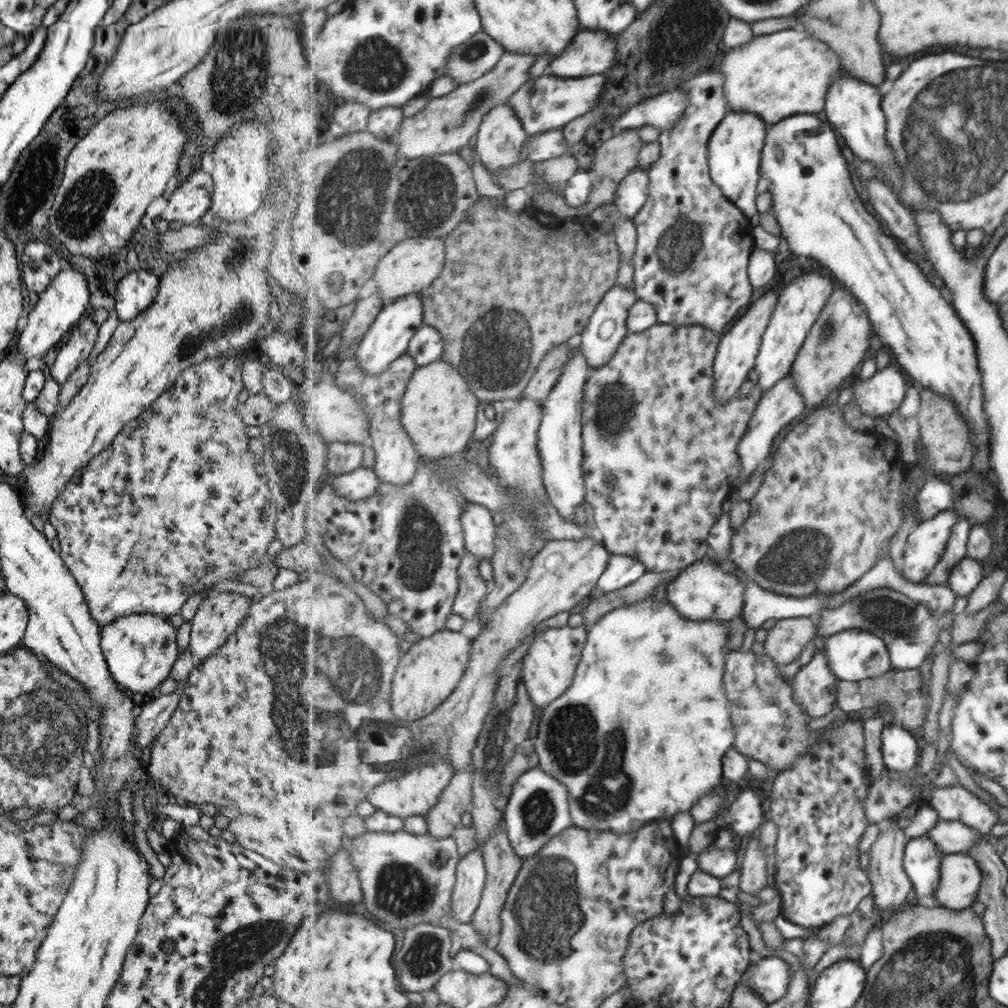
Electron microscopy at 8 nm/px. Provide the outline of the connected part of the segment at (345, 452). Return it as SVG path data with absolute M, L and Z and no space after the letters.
M333 442L328 444L326 469L329 475L341 475L358 470L363 464L365 444Z

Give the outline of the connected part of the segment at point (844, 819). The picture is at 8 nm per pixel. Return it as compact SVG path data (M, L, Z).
M848 719L831 728L828 736L824 736L808 756L801 757L789 770L778 773L771 788L770 815L779 827L775 884L783 900L781 916L809 930L830 925L837 916L850 916L865 897L872 894L871 880L860 865L863 858L860 844L865 831L872 825L866 813L871 780L866 772L864 724L860 719Z

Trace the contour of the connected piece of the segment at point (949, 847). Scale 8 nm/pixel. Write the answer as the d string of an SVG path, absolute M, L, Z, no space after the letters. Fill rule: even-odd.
M941 819L928 834L945 854L965 853L971 850L983 836L968 824L956 820Z

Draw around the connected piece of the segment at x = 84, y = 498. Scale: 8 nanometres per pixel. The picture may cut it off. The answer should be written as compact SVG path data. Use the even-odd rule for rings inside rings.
M237 351L237 354L231 358L224 357L222 353L182 370L176 375L172 385L155 399L153 404L119 430L119 434L113 438L107 448L99 451L95 458L91 458L91 462L87 462L87 466L83 466L79 473L69 478L62 493L59 493L51 503L47 521L53 526L59 541L58 555L79 585L89 612L99 628L130 614L149 613L168 620L180 612L181 605L192 594L199 595L200 598L208 596L206 590L209 590L215 582L231 580L229 574L241 574L243 570L255 568L266 559L267 547L276 536L274 522L277 509L269 492L267 474L257 455L249 449L249 437L244 430L247 426L241 423L241 417L237 413L239 406L237 397L239 390L244 386L240 368L236 367L234 360L244 361L244 355L245 352Z

